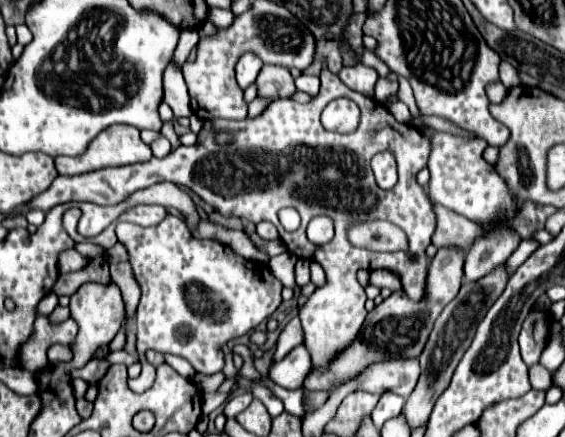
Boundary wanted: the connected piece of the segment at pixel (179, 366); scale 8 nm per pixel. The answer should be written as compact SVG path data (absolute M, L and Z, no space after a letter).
M165 355L165 363L169 363L179 375L183 377L193 377L195 375L195 369L191 369L191 365L187 365L187 361L183 357L175 357L175 355Z

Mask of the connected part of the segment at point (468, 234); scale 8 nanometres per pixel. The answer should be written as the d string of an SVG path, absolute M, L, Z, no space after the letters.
M433 203L433 211L437 215L437 229L433 233L433 243L437 247L457 245L467 249L475 241L475 237L485 233L481 225L475 225L473 221L467 221L465 217L451 213L451 209L443 209L443 205Z

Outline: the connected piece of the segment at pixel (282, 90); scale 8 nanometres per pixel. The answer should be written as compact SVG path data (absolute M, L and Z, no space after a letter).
M263 65L257 77L257 97L261 99L289 99L295 93L295 83L289 69L279 65Z

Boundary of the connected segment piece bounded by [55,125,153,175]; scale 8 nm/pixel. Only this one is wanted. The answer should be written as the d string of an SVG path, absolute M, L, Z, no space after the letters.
M111 125L103 129L89 145L89 149L83 155L77 157L56 157L55 168L59 175L78 175L91 172L103 167L119 167L119 165L131 165L131 163L143 163L153 157L151 147L145 145L139 137L139 131L131 125Z

